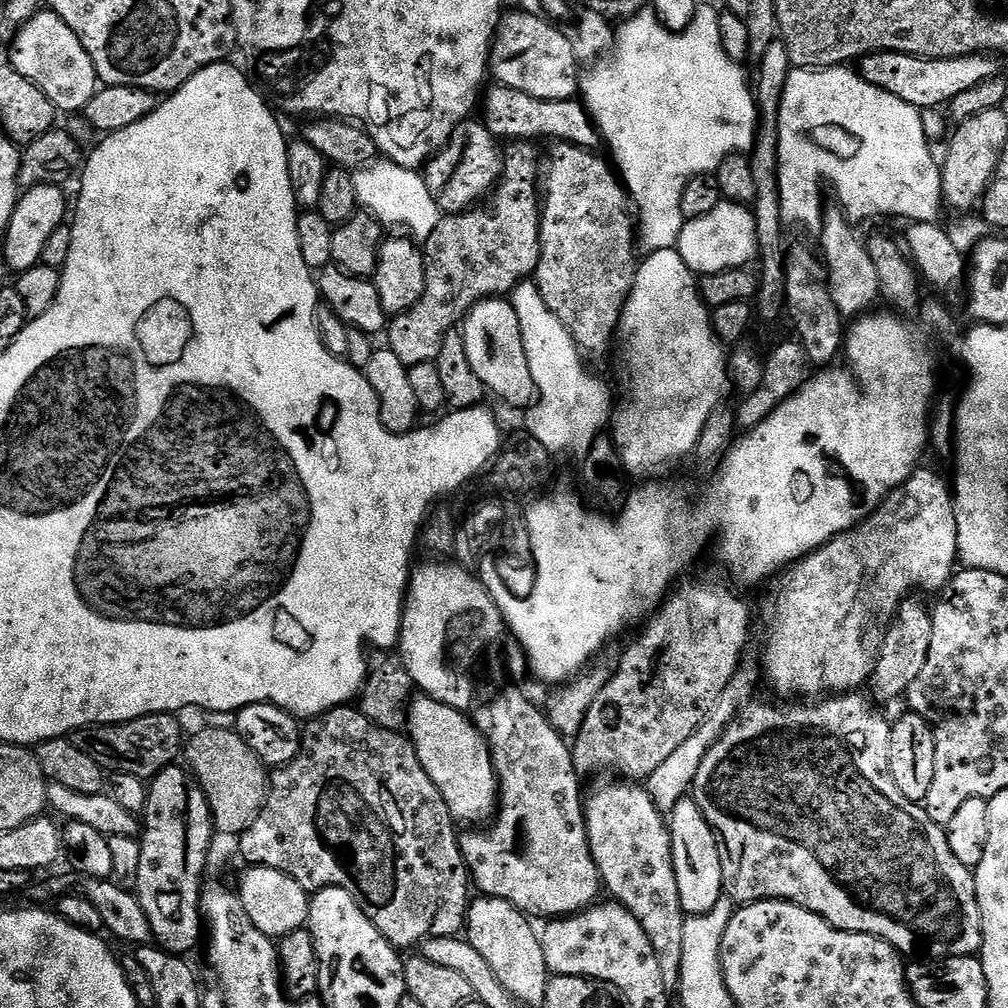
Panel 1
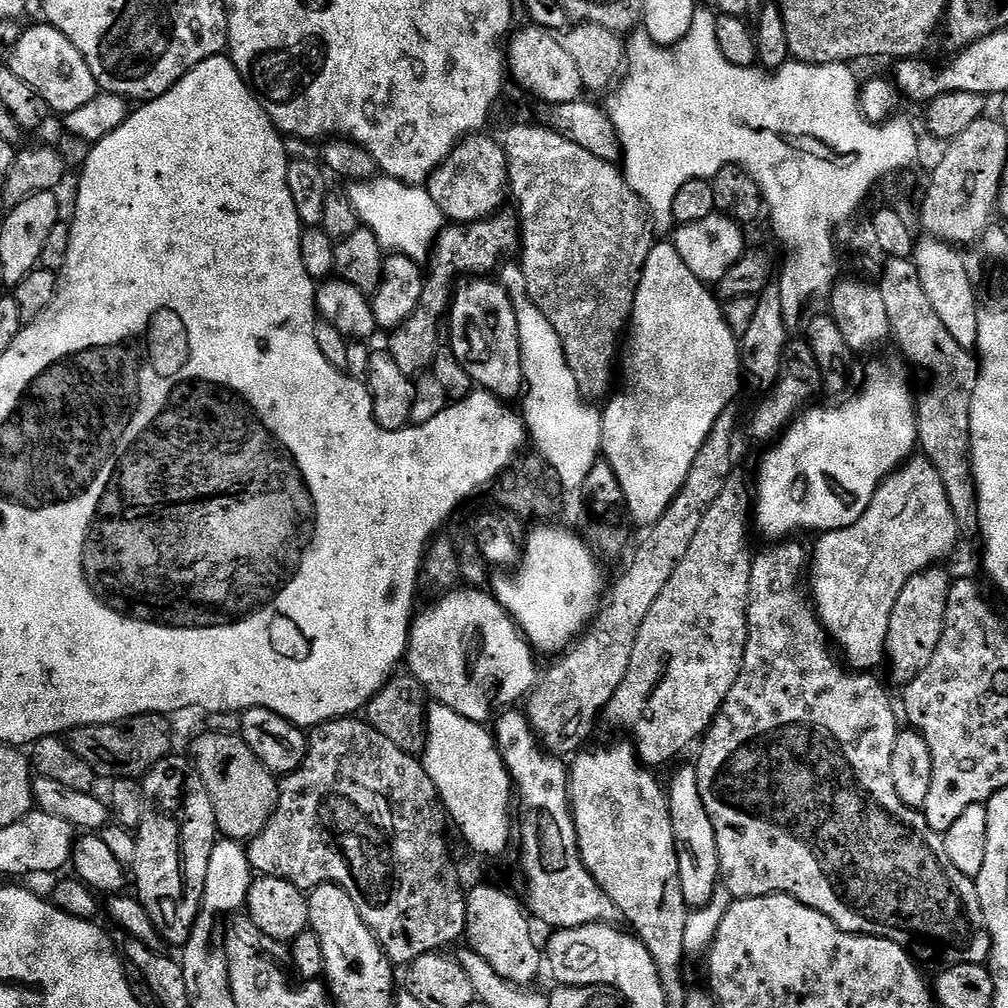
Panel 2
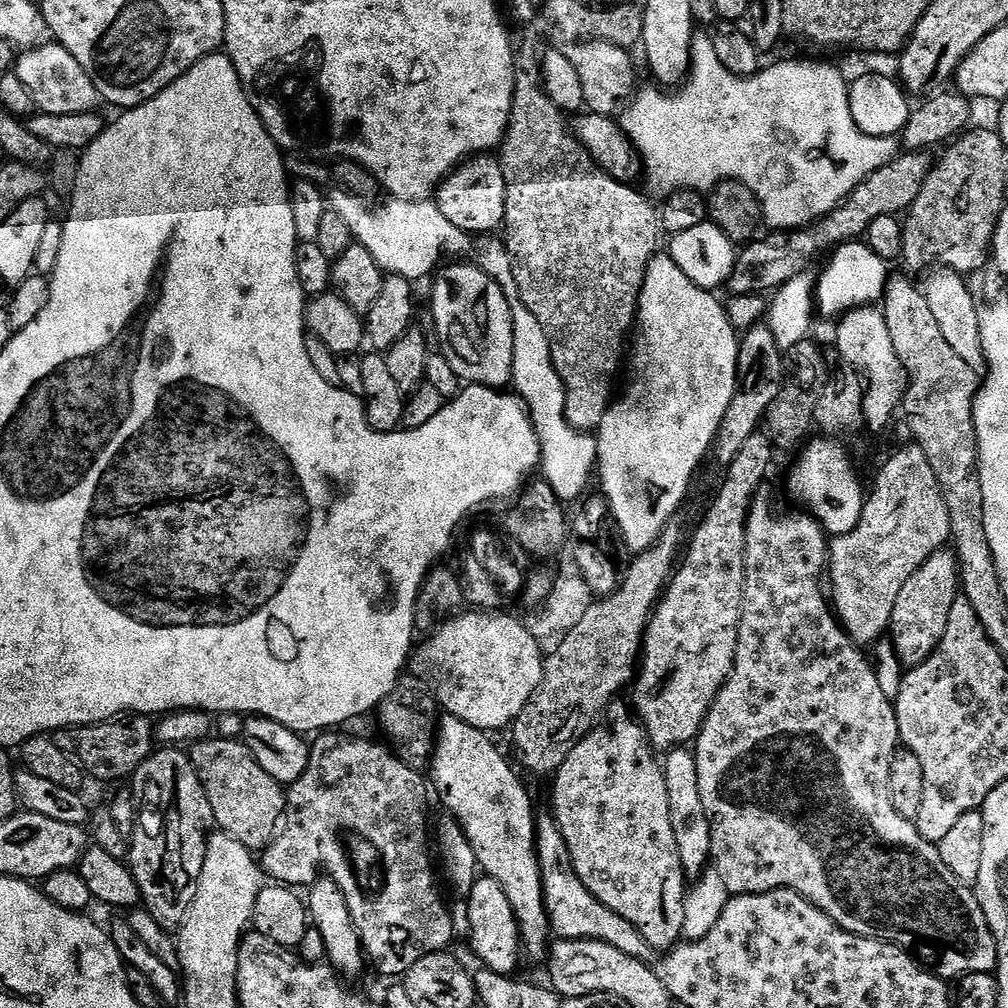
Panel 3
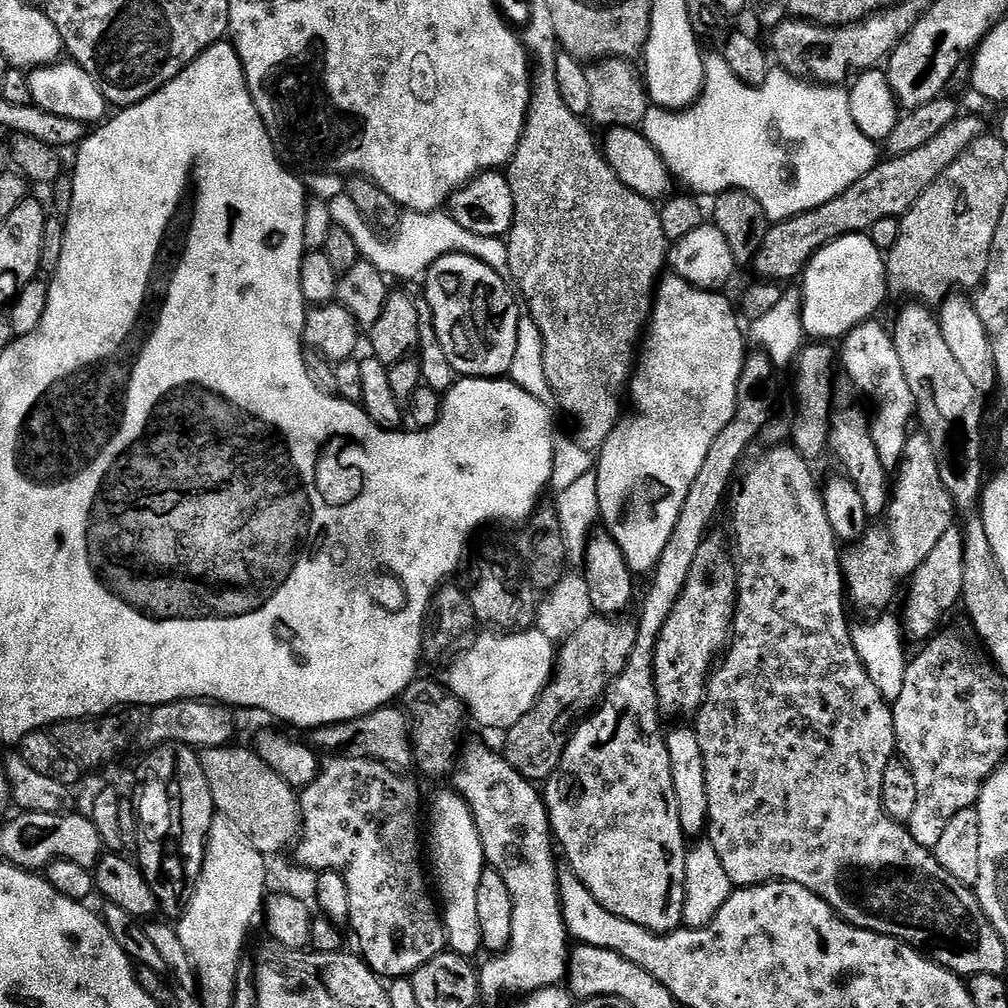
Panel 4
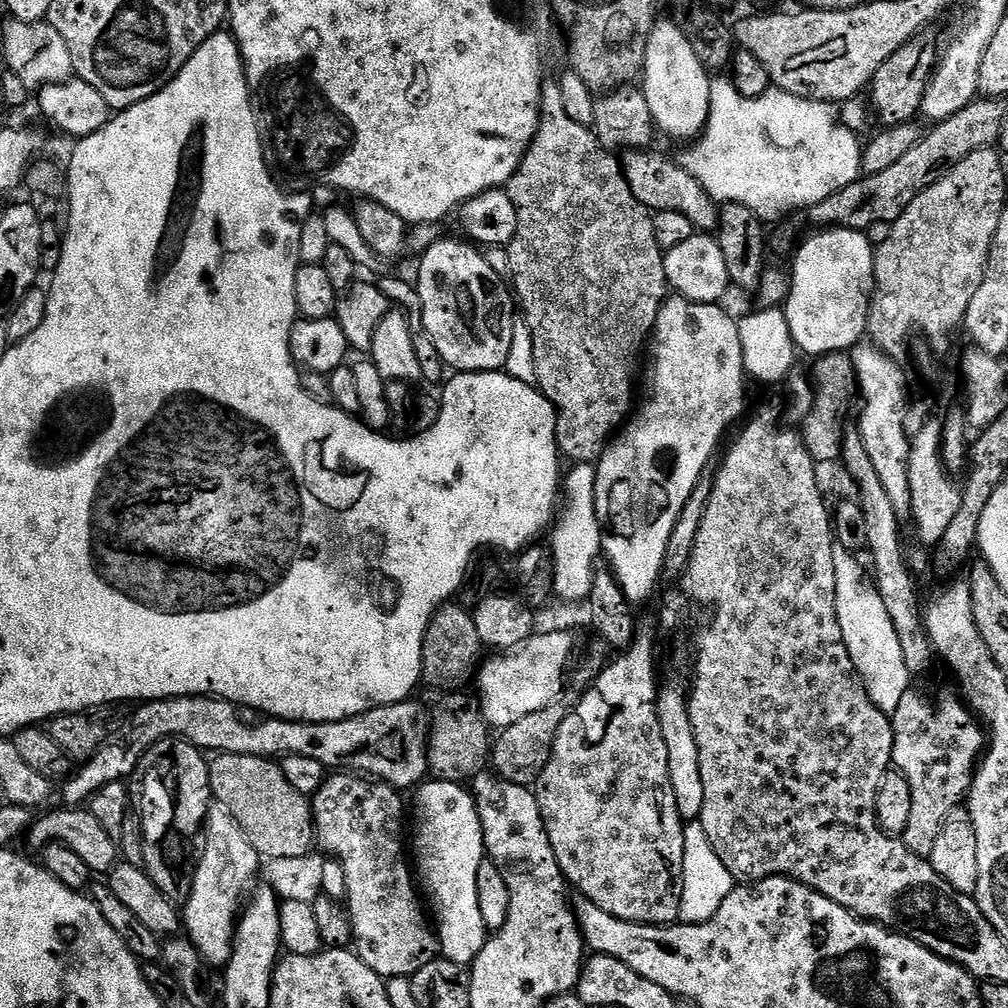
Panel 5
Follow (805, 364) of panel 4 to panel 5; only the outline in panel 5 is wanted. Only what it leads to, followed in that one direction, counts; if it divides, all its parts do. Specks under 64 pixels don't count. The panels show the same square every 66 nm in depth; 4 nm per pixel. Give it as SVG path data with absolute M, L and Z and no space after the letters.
M825 352L815 363L816 365L810 368L810 375L816 385L816 397L804 419L802 435L810 458L815 460L817 465L824 466L840 460L846 427L844 419L848 416L852 399L857 399L858 385L852 357L848 352Z

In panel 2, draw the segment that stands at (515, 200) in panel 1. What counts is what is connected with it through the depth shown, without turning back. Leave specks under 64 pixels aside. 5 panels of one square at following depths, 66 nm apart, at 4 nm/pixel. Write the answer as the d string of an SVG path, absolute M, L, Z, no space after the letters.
M508 210L473 224L445 226L440 231L426 261L424 293L418 310L414 310L414 314L410 314L402 326L391 329L389 336L392 337L386 344L387 352L392 355L402 374L416 378L431 369L432 360L442 340L442 321L449 311L458 281L461 278L484 278L495 273L505 261L515 257L521 247L520 221Z

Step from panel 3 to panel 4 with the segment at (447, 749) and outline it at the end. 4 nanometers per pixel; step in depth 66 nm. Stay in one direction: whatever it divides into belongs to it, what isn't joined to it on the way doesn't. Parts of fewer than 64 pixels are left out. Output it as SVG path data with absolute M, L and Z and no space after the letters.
M472 744L469 748L467 745L461 751L454 769L455 780L455 791L460 793L474 814L474 822L482 838L482 850L487 867L502 874L502 882L506 882L506 890L510 890L510 898L514 902L514 930L510 930L510 942L506 950L495 953L484 965L479 965L481 997L485 1001L500 1000L503 996L519 997L534 990L559 985L568 975L570 937L568 927L564 925L560 905L557 853L554 851L554 837L548 824L548 811L541 789L511 768L499 751L491 752L484 744Z

